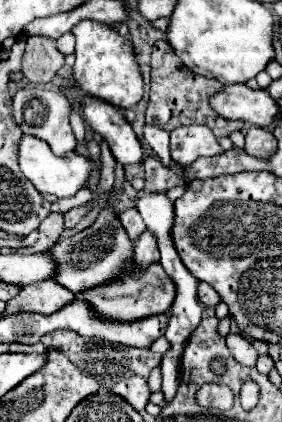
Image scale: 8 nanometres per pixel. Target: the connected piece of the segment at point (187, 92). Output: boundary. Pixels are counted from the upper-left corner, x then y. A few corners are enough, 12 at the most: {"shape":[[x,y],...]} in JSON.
{"shape":[[166,40],[152,48],[146,124],[172,132],[206,124],[242,130],[218,116],[216,80],[190,72]]}

